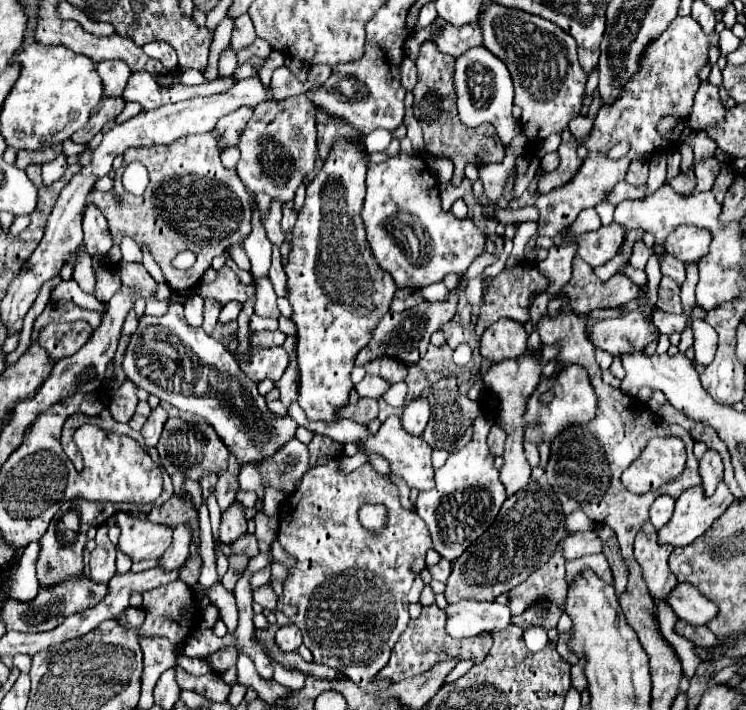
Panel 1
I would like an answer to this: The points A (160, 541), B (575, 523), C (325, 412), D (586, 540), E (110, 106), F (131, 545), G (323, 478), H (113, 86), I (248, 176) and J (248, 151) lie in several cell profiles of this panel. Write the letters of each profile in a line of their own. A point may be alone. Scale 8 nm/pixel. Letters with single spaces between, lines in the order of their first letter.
A F
B
C
D
E
G
H
I J

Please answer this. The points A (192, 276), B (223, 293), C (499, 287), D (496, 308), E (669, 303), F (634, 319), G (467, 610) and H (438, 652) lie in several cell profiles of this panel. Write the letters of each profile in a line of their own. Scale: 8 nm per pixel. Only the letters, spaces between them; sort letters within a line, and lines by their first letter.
A
B
C D
E
F
G
H

